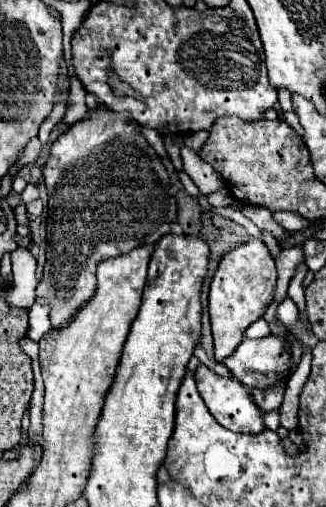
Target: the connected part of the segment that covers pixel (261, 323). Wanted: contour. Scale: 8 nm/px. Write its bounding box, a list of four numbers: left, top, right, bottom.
[245,318,271,338]

